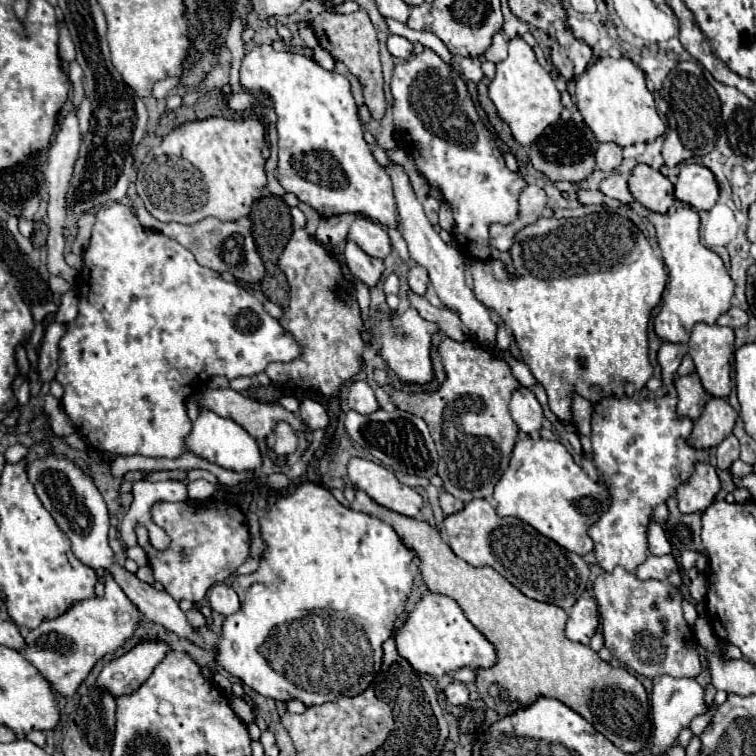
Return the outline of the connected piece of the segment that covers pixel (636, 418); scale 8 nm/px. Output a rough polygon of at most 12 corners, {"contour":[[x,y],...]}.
{"contour":[[611,397],[591,417],[611,505],[603,571],[647,559],[651,509],[691,477],[677,397]]}

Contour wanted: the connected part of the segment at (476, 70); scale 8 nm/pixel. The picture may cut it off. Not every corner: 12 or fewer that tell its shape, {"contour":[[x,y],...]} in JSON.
{"contour":[[461,57],[459,67],[465,79],[479,83],[483,79],[479,59]]}

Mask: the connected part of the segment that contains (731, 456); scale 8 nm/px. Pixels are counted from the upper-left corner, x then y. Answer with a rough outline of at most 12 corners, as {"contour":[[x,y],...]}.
{"contour":[[729,435],[717,447],[717,469],[739,459],[739,441]]}

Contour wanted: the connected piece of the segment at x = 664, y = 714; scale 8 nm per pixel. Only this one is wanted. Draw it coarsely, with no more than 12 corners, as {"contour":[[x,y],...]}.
{"contour":[[661,675],[651,691],[651,755],[667,755],[707,713],[695,679]]}

